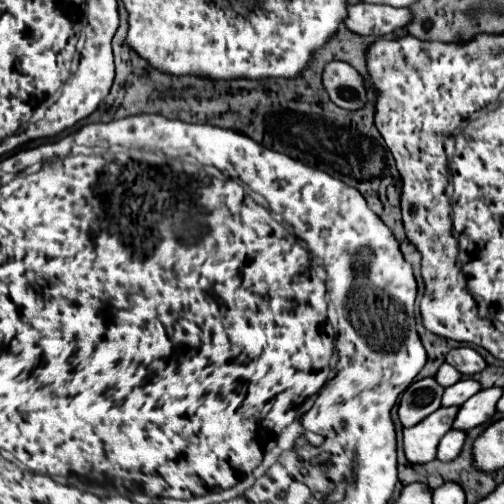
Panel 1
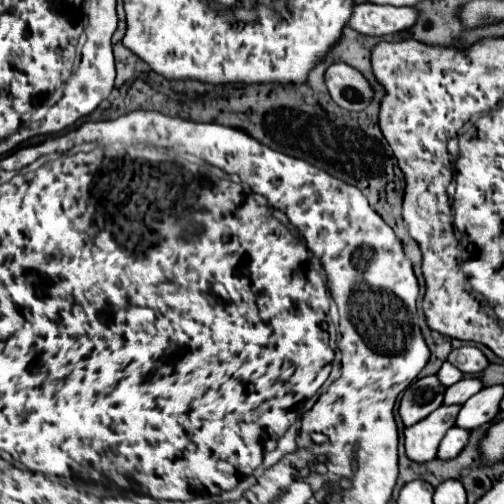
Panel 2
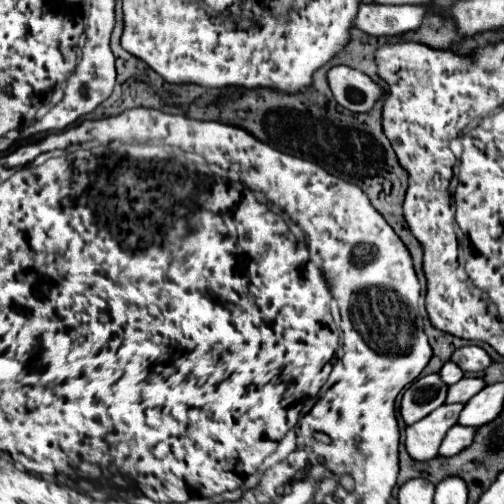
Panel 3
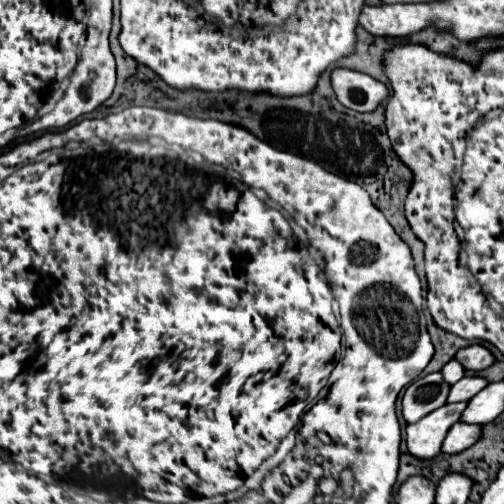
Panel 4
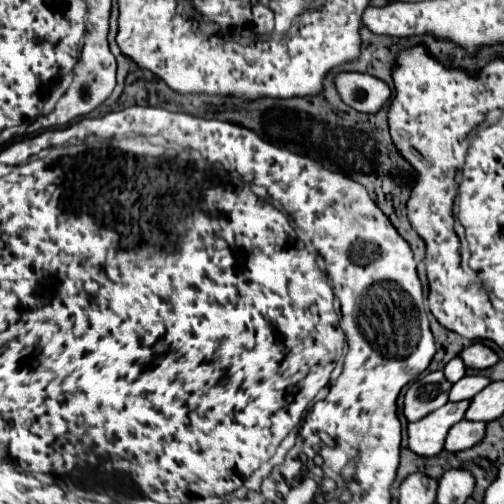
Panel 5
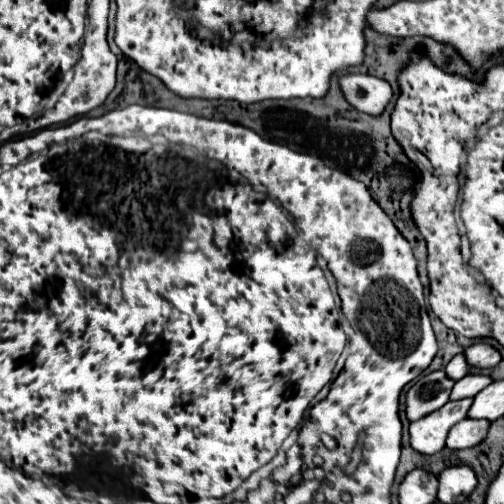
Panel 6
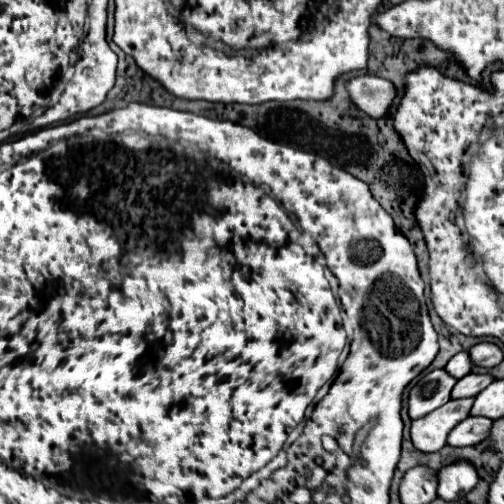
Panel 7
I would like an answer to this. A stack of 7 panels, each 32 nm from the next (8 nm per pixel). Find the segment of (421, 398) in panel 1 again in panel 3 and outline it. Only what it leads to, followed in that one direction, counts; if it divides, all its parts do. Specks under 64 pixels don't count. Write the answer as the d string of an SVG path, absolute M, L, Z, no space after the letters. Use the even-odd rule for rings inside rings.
M430 374L414 380L402 396L402 404L400 404L402 420L410 426L422 420L424 416L428 416L432 410L440 408L446 400L446 390L448 386L444 386L438 374Z

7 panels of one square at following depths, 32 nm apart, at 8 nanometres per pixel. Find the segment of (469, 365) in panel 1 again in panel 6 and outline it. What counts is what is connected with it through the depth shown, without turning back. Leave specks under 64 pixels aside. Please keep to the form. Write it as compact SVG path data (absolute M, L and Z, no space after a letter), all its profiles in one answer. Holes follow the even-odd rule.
M478 342L478 344L472 344L470 348L466 348L464 356L466 356L466 362L476 368L494 368L500 362L498 350L484 342Z

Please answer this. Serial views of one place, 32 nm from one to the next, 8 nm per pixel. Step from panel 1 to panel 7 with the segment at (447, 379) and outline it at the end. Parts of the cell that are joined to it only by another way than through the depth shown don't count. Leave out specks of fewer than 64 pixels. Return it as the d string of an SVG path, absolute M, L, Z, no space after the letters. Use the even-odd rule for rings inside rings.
M468 352L456 354L456 356L450 358L450 362L446 364L446 372L448 372L450 376L454 376L456 380L460 380L464 374L470 374L470 368L472 368L472 364L470 364L470 360L468 360Z

